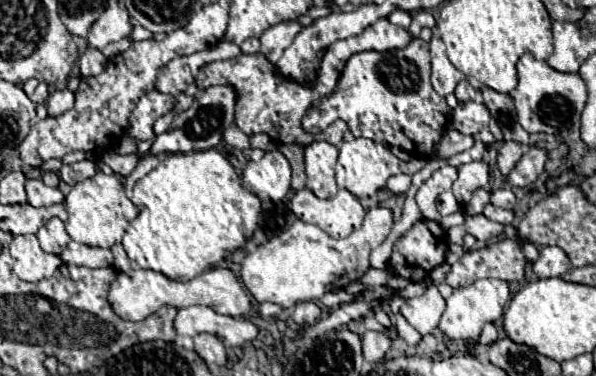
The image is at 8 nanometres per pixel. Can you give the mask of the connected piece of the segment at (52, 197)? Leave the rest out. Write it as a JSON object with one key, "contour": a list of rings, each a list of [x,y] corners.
{"contour":[[[27,180],[25,182],[25,192],[27,192],[27,200],[31,206],[51,206],[57,202],[63,202],[63,194],[59,192],[59,188],[49,188],[45,186],[41,180]]]}

